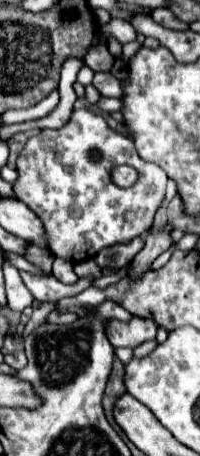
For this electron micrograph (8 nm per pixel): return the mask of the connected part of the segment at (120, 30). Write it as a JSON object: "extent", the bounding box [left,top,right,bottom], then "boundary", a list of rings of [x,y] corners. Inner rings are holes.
{"extent":[101,19,137,45],"boundary":[[[113,19],[113,21],[109,21],[109,23],[101,29],[101,33],[107,35],[107,31],[109,31],[111,35],[115,35],[121,45],[127,43],[127,41],[133,41],[133,39],[137,37],[133,23],[127,21],[127,19]]]}

